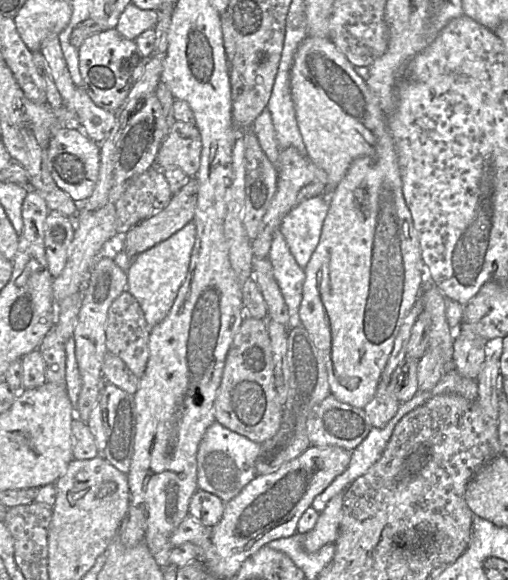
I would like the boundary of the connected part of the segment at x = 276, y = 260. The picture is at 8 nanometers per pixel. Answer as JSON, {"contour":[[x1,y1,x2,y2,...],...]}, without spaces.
{"contour":[[276,230,273,234,267,259,271,262,274,278,284,297,289,320,287,328,301,326,299,307,302,300,302,287,305,280,301,268,291,254,284,236]]}

